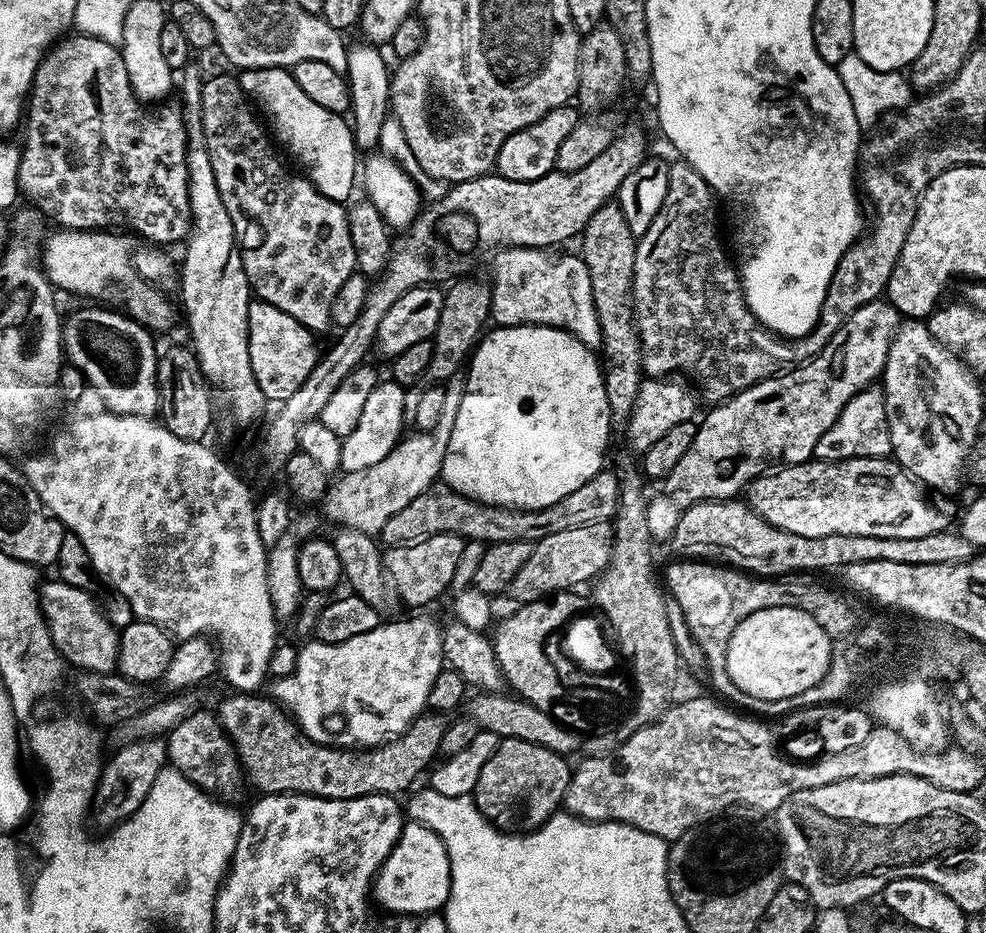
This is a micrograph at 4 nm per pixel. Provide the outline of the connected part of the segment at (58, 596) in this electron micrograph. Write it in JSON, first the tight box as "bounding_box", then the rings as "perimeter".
{"bounding_box":[38,578,120,673],"perimeter":[[[53,578],[49,584],[41,583],[38,595],[40,612],[48,623],[48,633],[52,635],[52,647],[60,651],[61,657],[69,665],[77,664],[75,667],[80,670],[111,673],[116,668],[120,634],[104,617],[97,597],[95,600],[91,591],[65,584],[59,578]]]}

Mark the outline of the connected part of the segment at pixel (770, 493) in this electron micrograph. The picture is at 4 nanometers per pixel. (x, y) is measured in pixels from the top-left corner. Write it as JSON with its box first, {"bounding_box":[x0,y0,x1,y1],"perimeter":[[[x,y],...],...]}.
{"bounding_box":[750,456,949,538],"perimeter":[[[887,456],[849,460],[813,458],[804,464],[790,464],[771,474],[756,477],[750,485],[751,492],[752,511],[770,522],[770,526],[778,526],[778,530],[786,530],[790,534],[802,534],[802,538],[822,538],[826,534],[862,534],[870,538],[926,538],[926,534],[942,532],[949,527],[947,514],[934,501],[928,500],[929,493],[920,481],[914,479],[897,460]]]}

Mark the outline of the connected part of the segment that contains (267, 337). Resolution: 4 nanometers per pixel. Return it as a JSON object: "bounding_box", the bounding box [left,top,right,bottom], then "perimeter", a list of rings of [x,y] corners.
{"bounding_box":[248,299,322,402],"perimeter":[[[253,299],[248,306],[250,367],[265,401],[283,402],[302,386],[302,382],[306,382],[306,378],[310,378],[310,370],[314,370],[322,355],[322,348],[316,345],[316,340],[317,337],[309,328],[302,326],[298,318],[290,318],[290,314],[264,300]]]}

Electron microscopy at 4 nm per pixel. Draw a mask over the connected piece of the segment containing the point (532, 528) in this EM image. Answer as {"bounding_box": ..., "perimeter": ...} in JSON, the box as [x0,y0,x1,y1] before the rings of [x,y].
{"bounding_box":[378,482,604,546],"perimeter":[[[437,482],[427,488],[414,502],[409,502],[382,530],[378,533],[379,539],[385,540],[388,546],[403,546],[425,536],[434,534],[454,534],[466,540],[483,540],[485,545],[498,542],[522,542],[523,540],[537,541],[550,538],[550,534],[558,534],[558,530],[570,530],[574,526],[595,524],[603,521],[604,492],[599,483],[583,484],[574,494],[566,494],[554,506],[546,506],[538,510],[529,508],[507,508],[497,504],[483,504],[460,492],[455,492],[450,485]]]}

